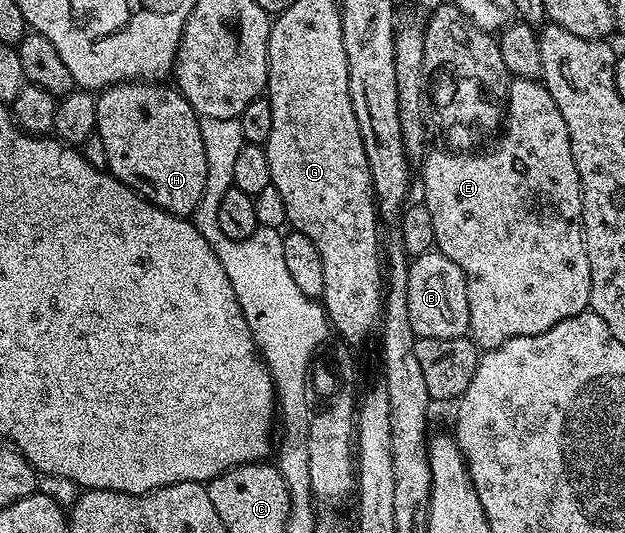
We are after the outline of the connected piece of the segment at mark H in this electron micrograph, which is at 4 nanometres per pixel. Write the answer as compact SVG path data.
M143 80L141 82L119 82L116 86L107 86L105 90L101 91L97 95L98 103L96 104L96 124L94 125L94 129L96 133L100 136L100 140L104 140L106 143L104 144L104 156L106 157L106 170L109 173L114 175L116 180L120 180L124 183L128 188L132 188L141 196L144 200L148 200L152 204L156 204L160 207L161 210L166 210L169 214L176 214L179 216L190 216L193 215L194 209L196 208L196 204L200 204L200 196L204 196L204 180L208 180L208 160L204 160L204 140L200 140L200 116L195 112L193 108L188 104L188 100L185 98L183 94L178 93L177 89L173 85L170 86L162 86L166 84L159 84L154 80Z

